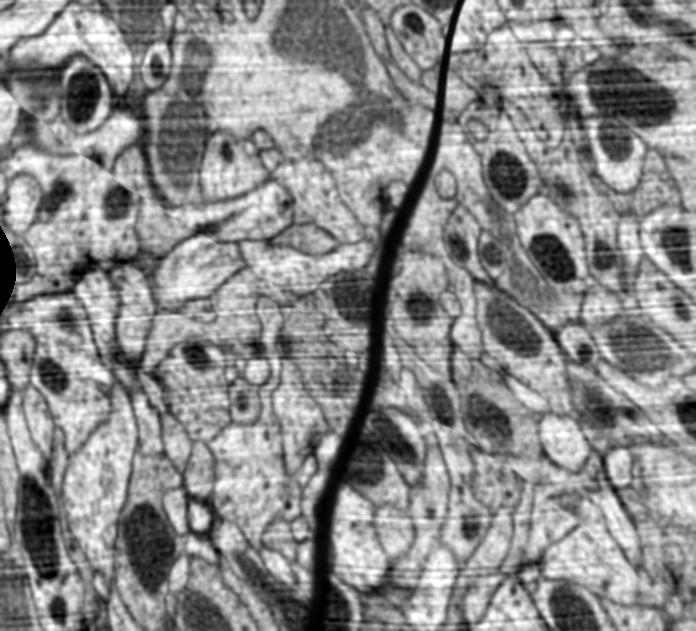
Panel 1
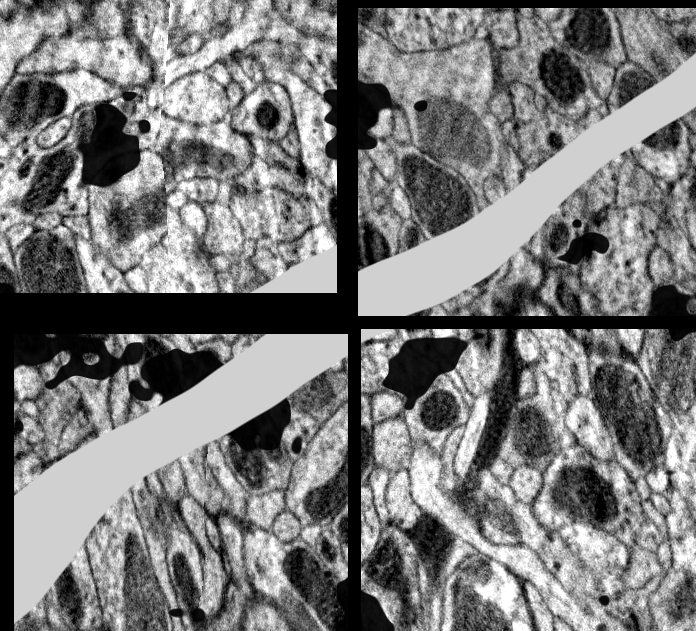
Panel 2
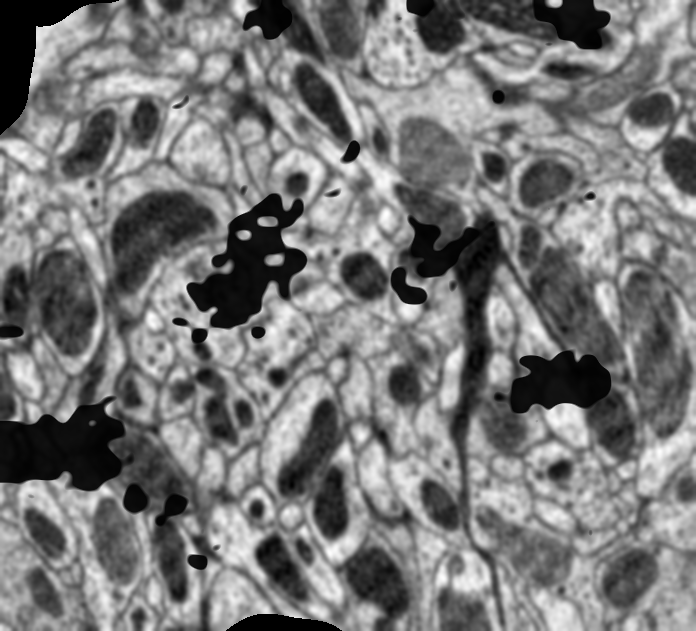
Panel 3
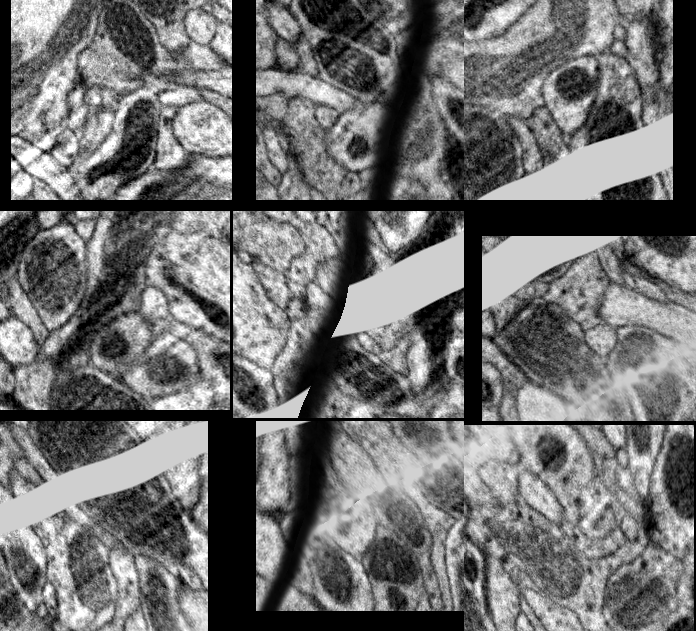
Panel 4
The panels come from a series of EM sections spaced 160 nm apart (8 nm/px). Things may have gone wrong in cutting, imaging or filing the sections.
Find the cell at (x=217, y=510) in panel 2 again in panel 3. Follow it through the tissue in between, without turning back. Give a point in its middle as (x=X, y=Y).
(x=185, y=442)

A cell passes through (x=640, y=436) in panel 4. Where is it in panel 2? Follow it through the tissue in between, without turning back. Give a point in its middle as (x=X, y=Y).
(x=681, y=357)

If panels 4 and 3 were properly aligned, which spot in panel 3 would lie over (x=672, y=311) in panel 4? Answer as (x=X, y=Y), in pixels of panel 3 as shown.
(x=669, y=241)

